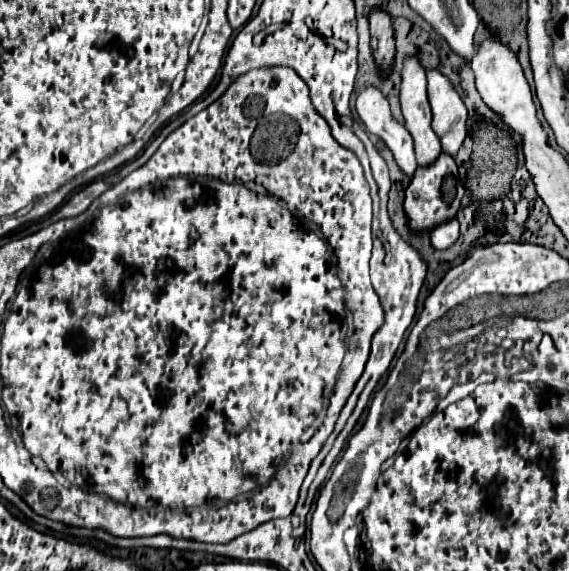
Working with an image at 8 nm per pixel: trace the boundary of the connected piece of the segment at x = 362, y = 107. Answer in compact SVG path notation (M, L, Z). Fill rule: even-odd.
M366 88L356 100L356 110L368 132L380 136L386 142L400 170L412 178L418 168L414 158L414 142L410 132L392 118L388 100L382 96L382 92L378 88Z

